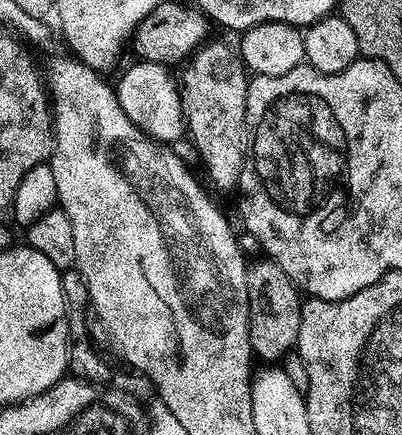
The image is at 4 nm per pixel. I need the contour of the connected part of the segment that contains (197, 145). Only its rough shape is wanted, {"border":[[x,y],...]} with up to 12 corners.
{"border":[[209,41],[185,65],[183,123],[211,182],[233,191],[249,151],[249,75]]}

